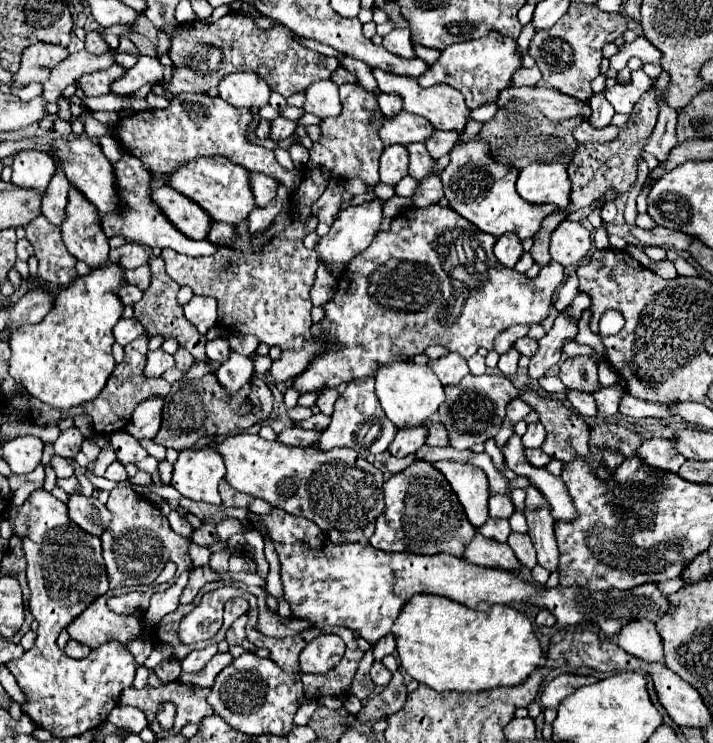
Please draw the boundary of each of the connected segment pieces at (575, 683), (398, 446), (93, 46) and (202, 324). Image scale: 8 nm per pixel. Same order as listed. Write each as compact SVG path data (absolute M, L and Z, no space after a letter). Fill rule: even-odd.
M561 673L559 677L555 677L553 681L549 681L541 693L541 703L543 707L559 707L559 703L575 693L579 687L583 685L591 685L595 683L597 679L593 675L589 677L583 677L583 675L567 675L567 673Z
M411 427L411 431L397 431L395 439L391 441L389 453L393 457L413 455L425 443L425 437L427 437L427 429L425 427L415 427L415 429Z
M87 33L87 39L85 39L85 49L91 53L91 55L103 55L109 51L107 43L103 41L103 37L99 33Z
M195 295L183 309L185 317L197 327L201 335L205 335L207 329L217 323L217 301L211 297Z

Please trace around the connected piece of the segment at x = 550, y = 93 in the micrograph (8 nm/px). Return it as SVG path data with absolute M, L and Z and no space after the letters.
M547 87L505 89L499 95L499 105L503 107L509 99L515 99L515 97L525 103L535 105L551 121L561 121L561 119L571 119L571 117L583 117L583 119L591 117L591 107L587 101L579 101L555 89L547 89Z

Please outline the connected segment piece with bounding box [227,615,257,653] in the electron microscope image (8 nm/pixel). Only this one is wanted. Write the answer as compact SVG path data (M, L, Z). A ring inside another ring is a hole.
M241 615L239 619L233 621L233 625L227 629L227 643L229 645L241 645L245 651L257 651L257 647L247 639L245 633L245 625L247 625L247 615Z

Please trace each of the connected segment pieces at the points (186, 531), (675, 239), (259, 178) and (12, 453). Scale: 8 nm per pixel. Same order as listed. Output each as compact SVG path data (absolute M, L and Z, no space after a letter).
M171 511L168 515L168 520L171 528L184 537L190 538L193 533L192 526L182 518L176 511Z
M631 227L629 229L631 237L639 239L641 245L655 245L655 247L673 247L677 251L685 251L691 245L691 237L683 235L679 231L671 231L665 227L653 227L653 229L641 229L641 227Z
M251 171L251 191L255 195L257 207L265 207L267 203L275 201L277 181L271 179L271 177L267 177L267 175L263 175L263 173Z
M31 435L15 437L7 441L1 449L3 449L3 459L9 463L11 471L17 475L27 475L41 463L43 441Z

